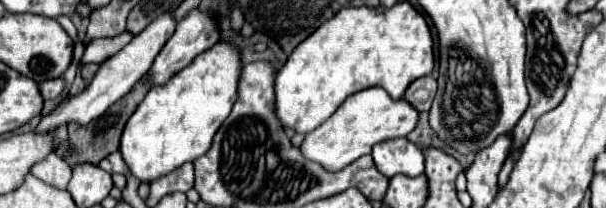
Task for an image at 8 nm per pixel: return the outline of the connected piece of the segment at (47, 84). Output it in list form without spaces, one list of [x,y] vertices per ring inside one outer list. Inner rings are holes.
[[[52,79],[52,81],[42,81],[42,83],[38,83],[40,85],[40,95],[44,97],[44,101],[46,99],[54,99],[54,97],[58,97],[60,93],[62,93],[62,89],[64,89],[64,79]]]

